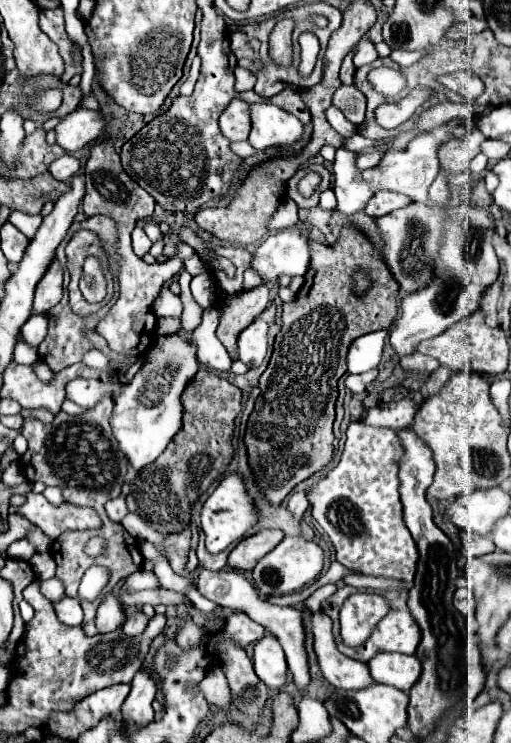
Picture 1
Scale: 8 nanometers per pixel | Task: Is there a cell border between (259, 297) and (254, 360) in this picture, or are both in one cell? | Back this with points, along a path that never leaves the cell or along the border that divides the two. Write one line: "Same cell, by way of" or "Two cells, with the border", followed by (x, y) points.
Two cells, with the border (239, 360), (239, 335), (244, 330), (247, 330), (247, 327), (251, 325), (253, 321), (256, 321), (256, 318), (259, 316)

